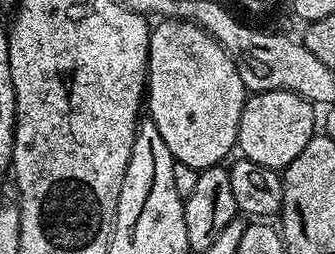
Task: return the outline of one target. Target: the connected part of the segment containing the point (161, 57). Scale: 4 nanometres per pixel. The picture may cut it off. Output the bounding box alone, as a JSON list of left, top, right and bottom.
[148,18,248,170]

